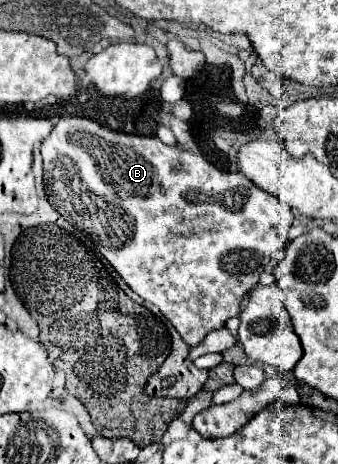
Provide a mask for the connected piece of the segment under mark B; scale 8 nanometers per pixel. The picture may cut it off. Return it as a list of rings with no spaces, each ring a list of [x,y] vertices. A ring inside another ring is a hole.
[[[63,117],[53,127],[51,135],[41,145],[43,155],[43,185],[49,203],[53,209],[65,217],[71,225],[79,227],[83,233],[87,233],[97,247],[97,251],[113,265],[113,269],[123,277],[123,281],[145,301],[159,307],[159,311],[173,323],[173,327],[181,333],[187,345],[197,345],[209,331],[219,329],[225,325],[229,317],[235,317],[241,311],[241,303],[245,295],[259,283],[259,275],[265,271],[267,263],[271,261],[271,255],[287,245],[287,231],[293,223],[291,207],[279,201],[277,197],[265,193],[257,185],[253,185],[243,173],[225,173],[217,169],[213,163],[209,163],[201,153],[191,153],[181,147],[165,145],[157,135],[131,135],[131,133],[119,133],[107,127],[101,127],[99,123],[83,117]]]

